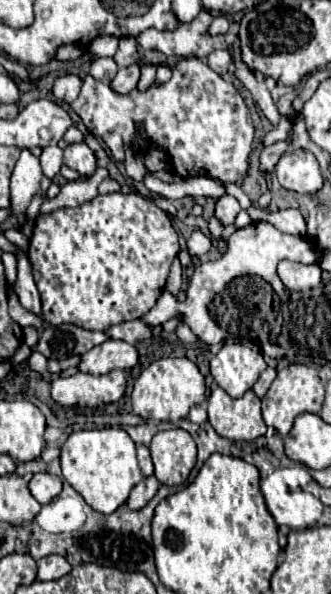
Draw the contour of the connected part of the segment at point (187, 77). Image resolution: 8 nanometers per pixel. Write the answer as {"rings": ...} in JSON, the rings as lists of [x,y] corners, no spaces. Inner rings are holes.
{"rings":[[[182,58],[166,84],[152,84],[148,90],[118,94],[108,84],[88,75],[82,81],[80,96],[72,110],[88,124],[88,130],[100,138],[116,162],[124,162],[126,146],[136,146],[138,124],[142,136],[156,150],[170,154],[172,168],[182,178],[210,176],[222,182],[238,182],[250,168],[254,124],[244,98],[198,58]],[[96,120],[96,126],[90,126]]]}

